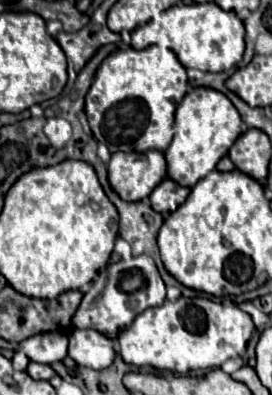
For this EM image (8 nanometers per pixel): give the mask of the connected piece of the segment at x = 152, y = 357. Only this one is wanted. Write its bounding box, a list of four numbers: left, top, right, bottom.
[116,297,254,373]

